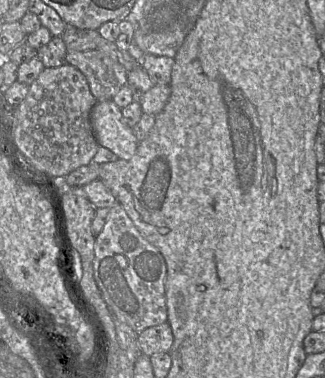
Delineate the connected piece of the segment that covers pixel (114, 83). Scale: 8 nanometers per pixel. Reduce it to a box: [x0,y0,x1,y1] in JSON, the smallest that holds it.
[66,49,128,101]

